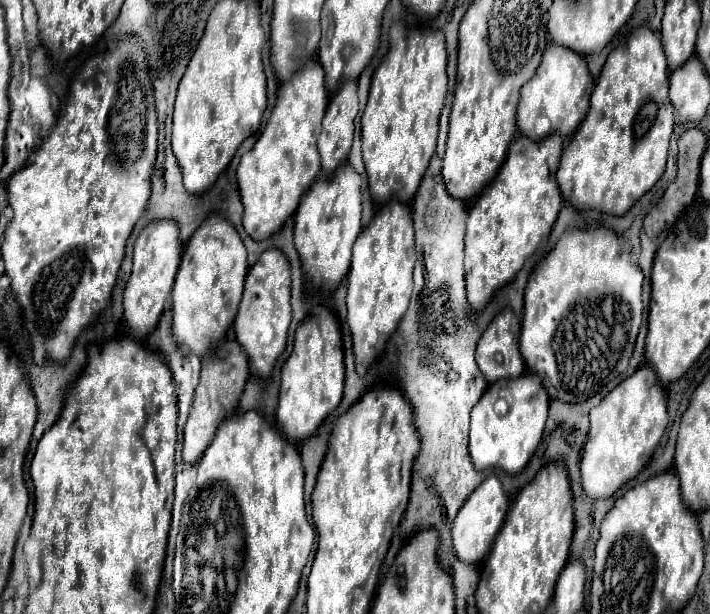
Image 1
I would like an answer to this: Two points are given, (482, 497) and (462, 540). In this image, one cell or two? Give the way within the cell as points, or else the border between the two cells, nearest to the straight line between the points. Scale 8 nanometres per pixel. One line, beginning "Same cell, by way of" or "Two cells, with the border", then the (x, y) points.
Same cell, by way of (474, 528)

